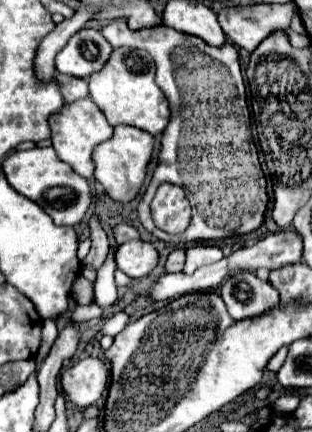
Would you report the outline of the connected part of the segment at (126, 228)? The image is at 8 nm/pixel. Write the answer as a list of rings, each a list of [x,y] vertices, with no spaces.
[[[125,223],[123,225],[117,225],[113,229],[113,233],[115,233],[117,245],[121,245],[125,241],[131,241],[131,239],[139,239],[139,231],[135,227],[131,227],[131,225],[125,225]]]

